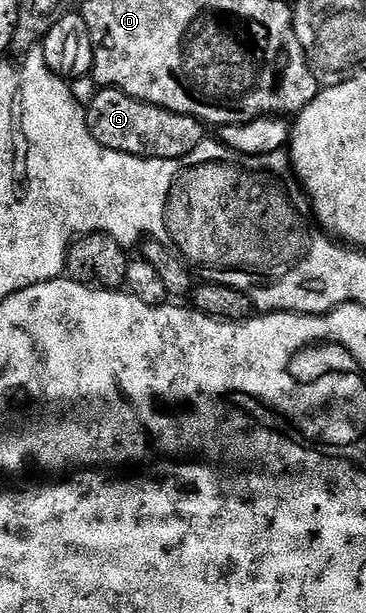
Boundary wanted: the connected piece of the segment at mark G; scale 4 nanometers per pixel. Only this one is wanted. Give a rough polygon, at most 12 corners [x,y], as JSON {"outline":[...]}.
{"outline":[[103,87],[86,104],[103,147],[179,159],[205,124]]}

